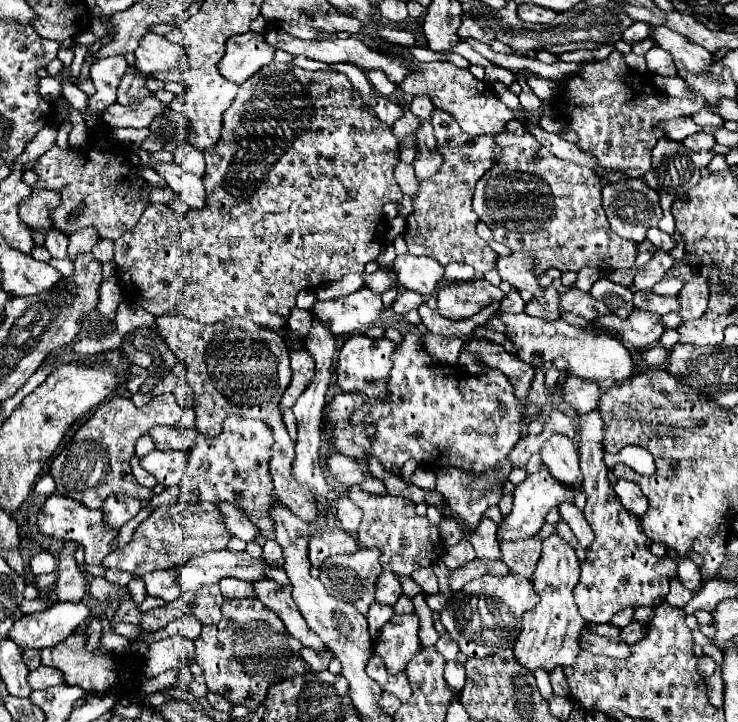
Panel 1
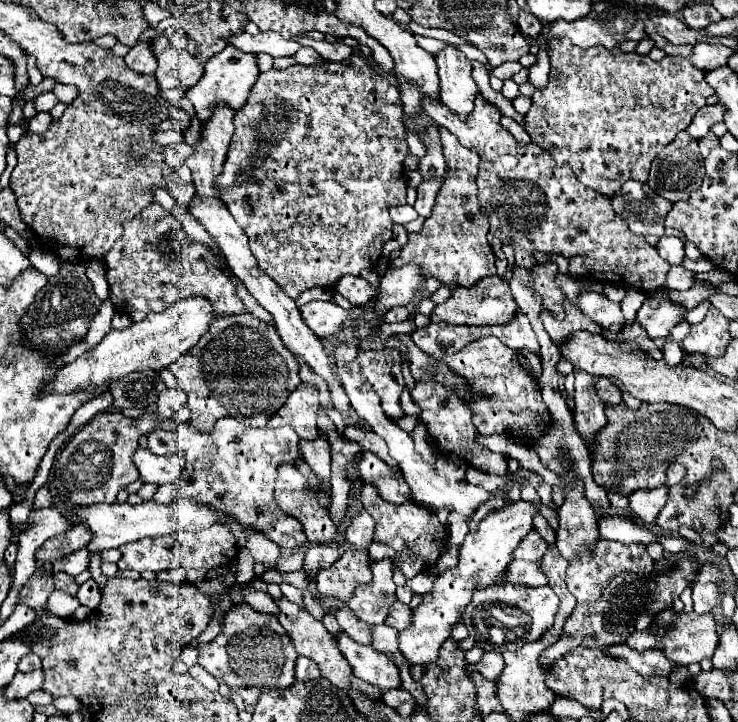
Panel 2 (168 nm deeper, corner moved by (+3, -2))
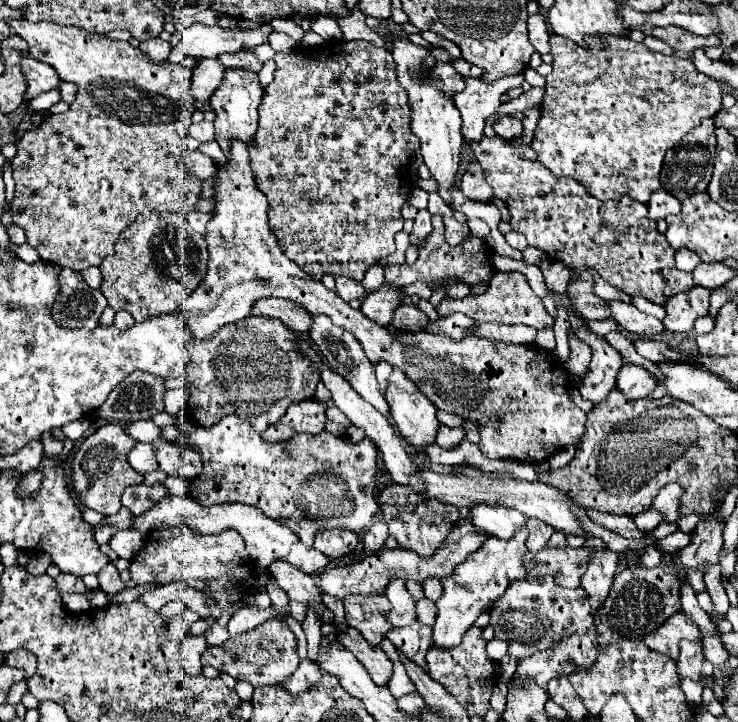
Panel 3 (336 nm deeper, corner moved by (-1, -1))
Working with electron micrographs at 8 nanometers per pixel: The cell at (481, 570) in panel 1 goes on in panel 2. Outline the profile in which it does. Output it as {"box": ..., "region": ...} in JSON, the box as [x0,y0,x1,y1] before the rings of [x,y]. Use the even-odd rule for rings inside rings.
{"box":[506,559,548,587],"region":[[[514,559],[510,563],[510,567],[506,571],[506,579],[522,583],[522,585],[530,585],[530,587],[548,585],[546,575],[540,571],[540,563],[526,563],[520,559]]]}

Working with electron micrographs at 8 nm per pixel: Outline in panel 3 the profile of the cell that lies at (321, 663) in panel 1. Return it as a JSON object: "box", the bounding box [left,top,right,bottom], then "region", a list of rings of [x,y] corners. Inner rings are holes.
{"box":[282,658,322,694],"region":[[[306,658],[306,660],[300,662],[300,666],[296,668],[296,672],[290,676],[290,680],[286,684],[282,684],[282,686],[288,692],[296,692],[298,694],[298,692],[304,692],[310,686],[314,686],[320,678],[322,678],[322,672],[320,672],[318,664]]]}

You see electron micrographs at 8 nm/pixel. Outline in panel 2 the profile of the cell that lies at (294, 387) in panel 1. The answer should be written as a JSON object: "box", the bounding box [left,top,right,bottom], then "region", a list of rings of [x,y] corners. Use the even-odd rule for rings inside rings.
{"box":[270,383,320,439],"region":[[[302,383],[278,409],[274,419],[270,421],[270,427],[276,429],[280,425],[292,425],[296,433],[302,439],[316,439],[318,437],[318,425],[316,425],[316,413],[320,409],[318,391],[312,385]]]}

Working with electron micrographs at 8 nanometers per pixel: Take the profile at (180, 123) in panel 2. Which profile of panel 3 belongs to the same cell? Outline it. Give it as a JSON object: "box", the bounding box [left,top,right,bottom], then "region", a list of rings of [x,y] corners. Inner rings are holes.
{"box":[190,120,214,142],"region":[[[202,120],[202,122],[190,126],[190,134],[200,142],[210,142],[210,140],[214,140],[214,126],[212,126],[212,122]]]}

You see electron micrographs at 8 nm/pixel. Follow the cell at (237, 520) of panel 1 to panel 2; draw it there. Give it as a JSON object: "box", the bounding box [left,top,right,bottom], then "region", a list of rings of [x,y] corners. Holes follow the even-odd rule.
{"box":[246,531,280,571],"region":[[[250,531],[250,539],[246,543],[248,551],[252,553],[256,563],[262,563],[268,571],[272,571],[280,559],[280,547],[274,545],[274,541],[270,541],[268,537],[264,537],[258,531]]]}

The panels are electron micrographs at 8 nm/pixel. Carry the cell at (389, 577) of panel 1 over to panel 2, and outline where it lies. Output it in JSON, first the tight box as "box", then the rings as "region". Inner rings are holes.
{"box":[386,603,412,631],"region":[[[394,603],[394,605],[392,605],[392,611],[390,611],[388,619],[386,619],[386,625],[394,627],[396,631],[406,629],[406,625],[410,625],[410,611],[412,611],[412,609],[410,609],[408,605],[404,605],[404,603]]]}

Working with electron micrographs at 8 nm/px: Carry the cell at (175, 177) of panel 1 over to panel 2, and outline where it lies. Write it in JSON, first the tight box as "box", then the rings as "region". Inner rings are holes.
{"box":[190,197,352,415],"region":[[[194,197],[192,205],[190,205],[190,215],[194,215],[204,227],[206,231],[216,239],[220,251],[224,253],[232,273],[236,277],[240,277],[246,285],[246,289],[250,291],[250,295],[272,315],[274,323],[276,323],[276,329],[278,329],[278,335],[282,339],[282,343],[286,345],[286,349],[296,355],[296,357],[302,357],[304,363],[308,363],[308,367],[318,373],[322,379],[326,379],[328,387],[330,387],[330,399],[332,399],[332,405],[342,413],[342,415],[350,415],[352,411],[352,405],[346,397],[346,391],[342,389],[340,381],[336,379],[336,375],[332,373],[330,365],[328,365],[328,357],[324,353],[324,347],[322,347],[322,341],[304,325],[302,317],[300,317],[300,311],[294,303],[294,299],[290,299],[286,293],[282,293],[282,289],[278,287],[278,283],[274,283],[260,267],[258,267],[258,261],[256,257],[250,253],[250,247],[248,247],[248,237],[244,233],[244,229],[234,221],[234,217],[230,215],[230,211],[226,209],[226,205],[222,205],[218,199],[202,199],[202,197]]]}

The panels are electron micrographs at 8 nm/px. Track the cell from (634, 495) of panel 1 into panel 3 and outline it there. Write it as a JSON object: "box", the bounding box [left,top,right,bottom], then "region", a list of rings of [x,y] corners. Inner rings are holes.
{"box":[652,484,682,522],"region":[[[666,484],[658,496],[652,502],[652,510],[658,510],[662,514],[664,522],[676,522],[678,520],[678,504],[680,504],[682,488],[678,484]]]}

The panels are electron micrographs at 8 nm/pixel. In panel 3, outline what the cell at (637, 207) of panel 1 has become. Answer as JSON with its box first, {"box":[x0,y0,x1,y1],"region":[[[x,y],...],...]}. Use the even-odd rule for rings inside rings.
{"box":[648,190,680,220],"region":[[[656,190],[648,200],[648,218],[650,220],[660,220],[660,218],[666,218],[666,216],[678,214],[678,212],[680,212],[680,202],[664,190]]]}

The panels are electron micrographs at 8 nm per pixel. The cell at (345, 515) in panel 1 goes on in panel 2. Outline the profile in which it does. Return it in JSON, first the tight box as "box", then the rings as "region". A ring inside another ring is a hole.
{"box":[346,511,376,551],"region":[[[362,511],[350,519],[350,527],[346,529],[346,541],[356,549],[366,551],[368,545],[374,541],[374,527],[376,525],[370,513]]]}

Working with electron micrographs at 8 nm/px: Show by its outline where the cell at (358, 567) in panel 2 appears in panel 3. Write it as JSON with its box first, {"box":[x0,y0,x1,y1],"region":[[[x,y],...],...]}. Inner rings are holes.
{"box":[344,594,390,646],"region":[[[382,594],[348,596],[344,600],[346,622],[354,626],[370,644],[378,646],[390,630],[390,624],[386,624],[384,620],[384,612],[388,606],[390,602]]]}

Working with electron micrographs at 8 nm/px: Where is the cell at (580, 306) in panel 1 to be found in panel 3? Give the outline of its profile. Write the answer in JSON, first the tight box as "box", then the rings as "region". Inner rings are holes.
{"box":[608,302,664,336],"region":[[[608,302],[608,308],[612,312],[612,318],[628,332],[640,334],[640,336],[648,336],[648,334],[660,334],[664,332],[662,322],[654,316],[648,316],[640,310],[636,310],[632,304],[626,302]]]}

